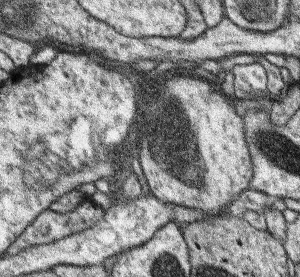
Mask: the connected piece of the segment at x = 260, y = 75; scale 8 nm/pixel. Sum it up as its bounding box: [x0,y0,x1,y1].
[235,62,269,99]

